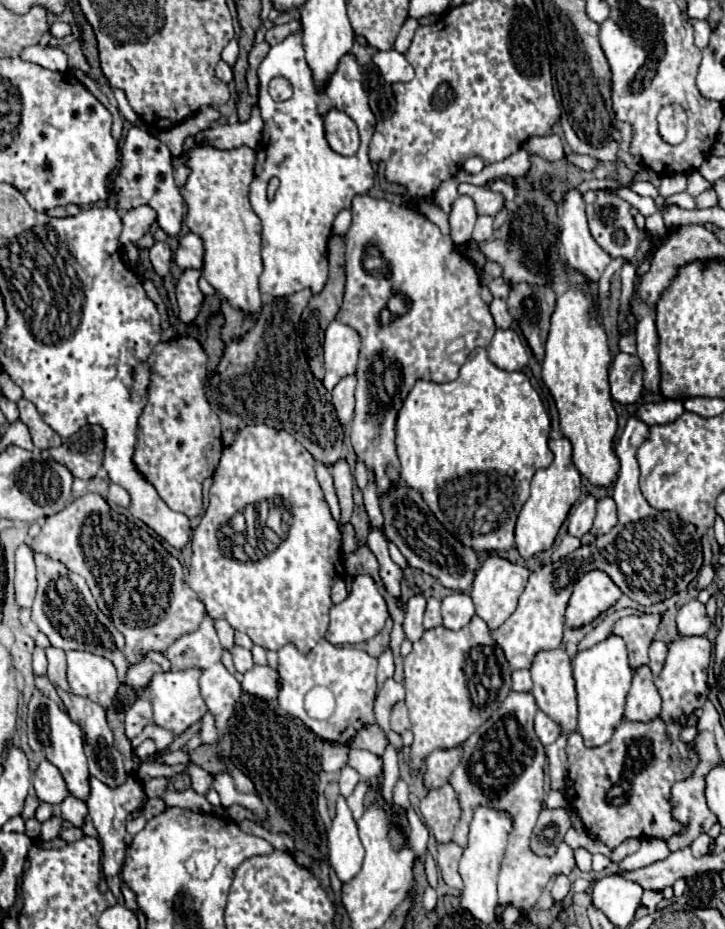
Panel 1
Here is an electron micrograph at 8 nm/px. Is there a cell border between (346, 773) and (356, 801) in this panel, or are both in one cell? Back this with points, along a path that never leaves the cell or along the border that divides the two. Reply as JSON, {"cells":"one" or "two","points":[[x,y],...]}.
{"cells":"two","points":[[346,799],[350,797],[350,794],[352,794],[352,792],[356,789],[356,786],[362,781]]}

